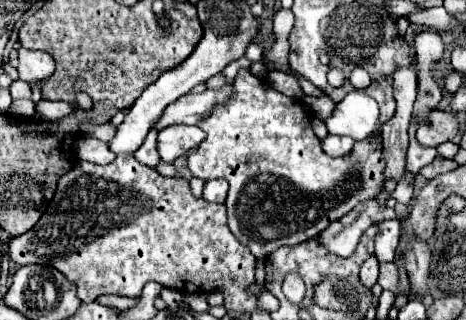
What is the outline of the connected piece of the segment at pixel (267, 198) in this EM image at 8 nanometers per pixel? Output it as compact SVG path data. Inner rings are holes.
M238 70L234 88L234 98L230 98L226 106L218 106L206 122L198 124L206 132L206 138L188 156L188 168L196 178L224 178L230 182L226 198L228 224L232 234L242 240L256 260L264 260L282 246L296 246L318 236L330 220L342 218L342 214L352 210L354 204L378 194L384 162L382 144L376 138L370 138L370 142L356 142L350 158L330 158L322 150L322 140L312 132L312 116L302 102L284 96L248 70Z

